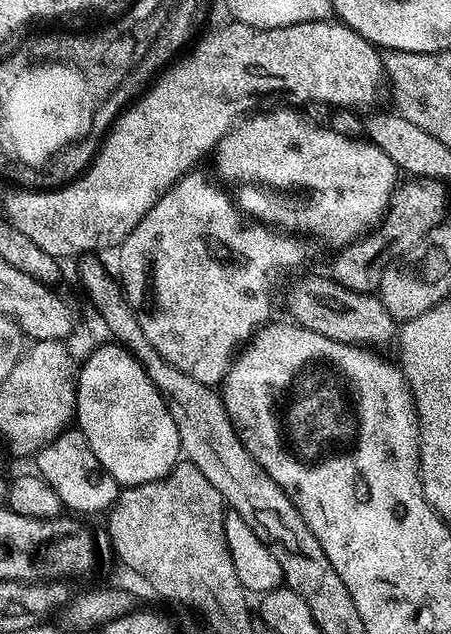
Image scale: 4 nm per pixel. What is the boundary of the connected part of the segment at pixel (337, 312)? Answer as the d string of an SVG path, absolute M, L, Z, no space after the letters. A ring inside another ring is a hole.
M330 278L305 281L291 300L291 312L295 315L292 316L294 323L302 328L325 334L325 338L333 338L333 342L358 344L368 350L379 350L382 344L390 340L392 343L397 336L397 322L378 295L342 288Z

